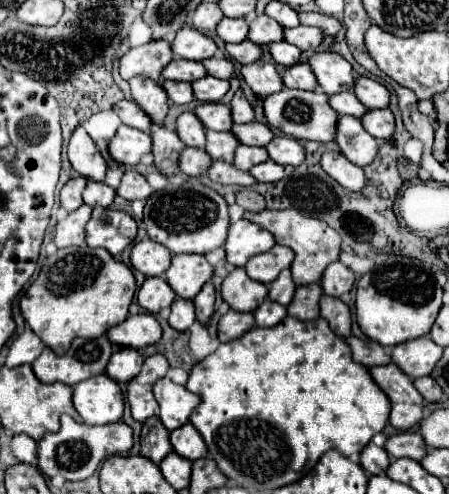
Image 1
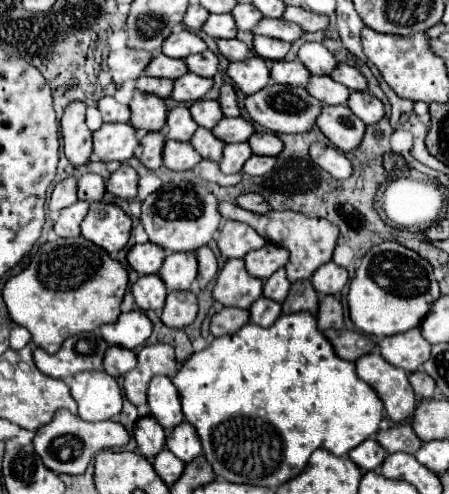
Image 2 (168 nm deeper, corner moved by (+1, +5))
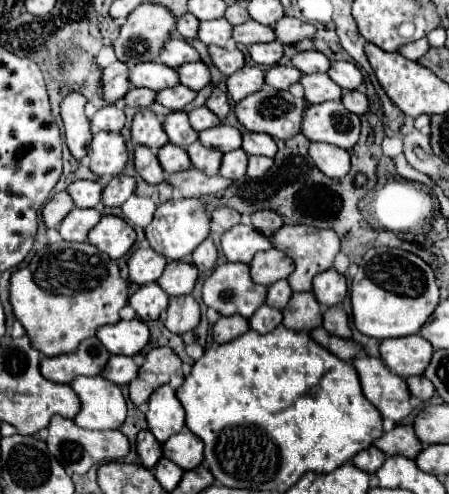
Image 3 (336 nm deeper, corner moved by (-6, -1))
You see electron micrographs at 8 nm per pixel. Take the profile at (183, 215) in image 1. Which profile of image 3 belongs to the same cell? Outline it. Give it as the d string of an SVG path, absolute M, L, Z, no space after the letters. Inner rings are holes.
M181 198L181 200L169 200L155 210L153 222L145 228L145 236L151 244L151 248L159 254L163 254L169 260L181 260L185 256L191 256L193 250L211 234L211 218L207 212L207 206L199 198Z

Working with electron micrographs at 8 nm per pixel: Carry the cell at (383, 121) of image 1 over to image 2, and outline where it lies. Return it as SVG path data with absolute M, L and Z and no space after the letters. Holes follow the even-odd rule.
M364 90L362 92L350 92L346 104L364 124L376 124L376 120L380 120L384 116L382 102Z

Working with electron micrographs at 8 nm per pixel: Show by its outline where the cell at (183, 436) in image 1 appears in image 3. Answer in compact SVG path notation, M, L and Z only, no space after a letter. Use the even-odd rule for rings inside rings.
M183 430L163 442L163 456L183 470L193 470L203 462L203 442L189 430Z

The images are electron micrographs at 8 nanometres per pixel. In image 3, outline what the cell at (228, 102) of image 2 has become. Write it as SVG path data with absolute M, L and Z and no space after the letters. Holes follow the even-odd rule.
M215 88L213 94L211 94L211 98L207 100L207 108L211 108L221 120L225 120L225 118L229 116L229 112L231 112L231 108L229 108L229 100L227 100L227 94L225 94L223 90Z

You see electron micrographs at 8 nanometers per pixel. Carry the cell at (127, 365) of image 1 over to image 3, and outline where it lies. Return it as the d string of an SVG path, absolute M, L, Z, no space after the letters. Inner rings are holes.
M113 354L109 358L105 370L101 372L101 376L105 376L107 380L111 380L117 386L123 386L123 384L129 384L137 376L137 370L139 368L133 362L132 357Z

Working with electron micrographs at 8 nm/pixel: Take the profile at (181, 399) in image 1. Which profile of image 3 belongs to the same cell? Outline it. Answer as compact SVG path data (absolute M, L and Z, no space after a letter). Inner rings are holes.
M169 384L159 386L149 398L147 424L153 436L159 442L165 442L169 436L185 428L185 410L175 396L175 390Z

